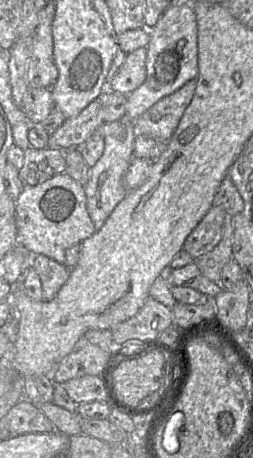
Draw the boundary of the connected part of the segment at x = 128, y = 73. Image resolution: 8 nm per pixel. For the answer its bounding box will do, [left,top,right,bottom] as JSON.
[109,47,147,95]

